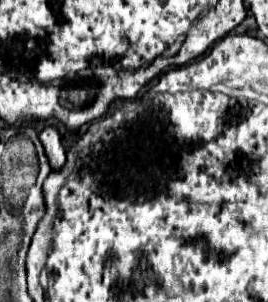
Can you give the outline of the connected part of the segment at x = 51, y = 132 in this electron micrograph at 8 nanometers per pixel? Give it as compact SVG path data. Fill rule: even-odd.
M46 126L40 132L40 140L42 140L44 148L46 148L46 156L50 160L50 166L52 168L62 168L62 164L66 162L66 154L64 154L64 146L62 146L58 130L52 128L52 126Z

